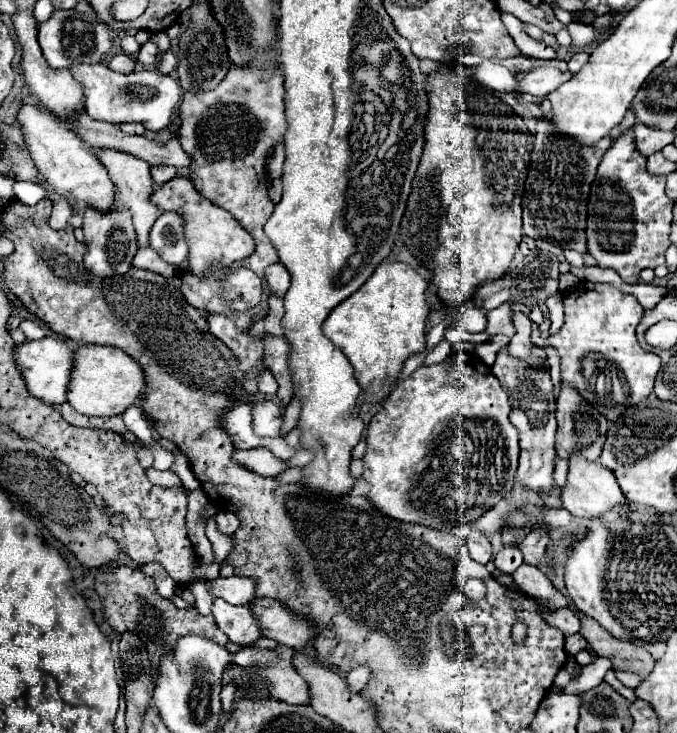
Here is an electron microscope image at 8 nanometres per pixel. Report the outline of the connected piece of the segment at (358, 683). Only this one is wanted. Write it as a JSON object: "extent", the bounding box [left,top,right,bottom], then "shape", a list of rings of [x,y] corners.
{"extent":[349,666,370,692],"shape":[[[358,666],[349,673],[354,675],[354,691],[360,692],[370,677],[370,669],[367,666]]]}

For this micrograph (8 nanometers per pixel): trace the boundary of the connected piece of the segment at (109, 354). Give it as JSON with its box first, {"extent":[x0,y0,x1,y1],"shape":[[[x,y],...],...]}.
{"extent":[68,345,144,417],"shape":[[[80,345],[74,351],[74,373],[70,373],[68,403],[82,415],[110,417],[120,415],[126,407],[138,405],[144,391],[144,373],[130,355],[116,347],[102,345]]]}

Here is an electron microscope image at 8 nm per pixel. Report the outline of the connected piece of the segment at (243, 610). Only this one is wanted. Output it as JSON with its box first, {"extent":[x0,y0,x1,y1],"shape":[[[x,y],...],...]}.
{"extent":[212,599,262,647],"shape":[[[214,599],[212,615],[232,643],[240,643],[242,647],[246,647],[262,637],[260,625],[252,617],[250,607],[236,607],[222,599]]]}

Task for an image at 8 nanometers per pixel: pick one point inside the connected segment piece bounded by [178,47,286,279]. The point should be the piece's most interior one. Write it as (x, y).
(228, 131)

